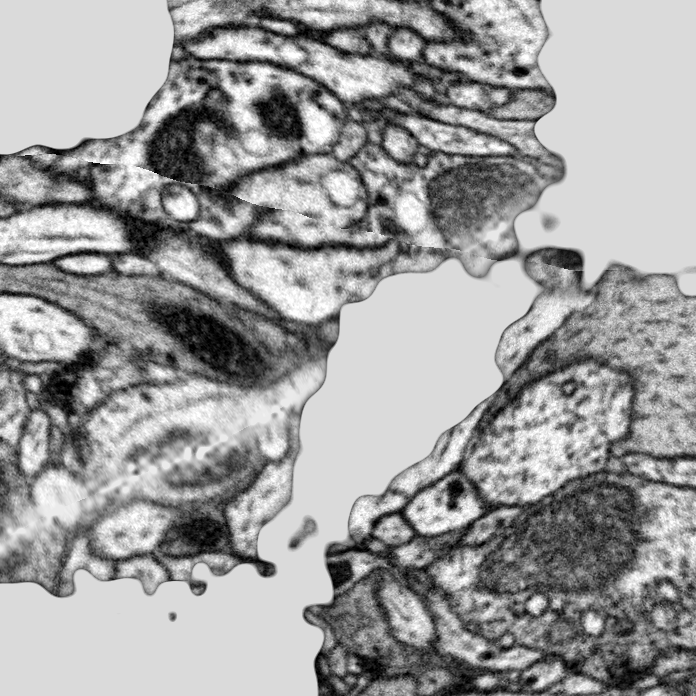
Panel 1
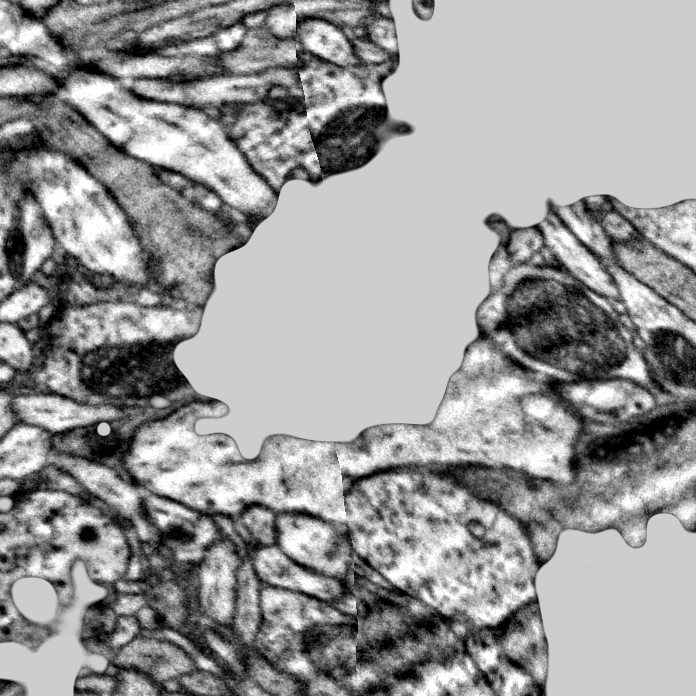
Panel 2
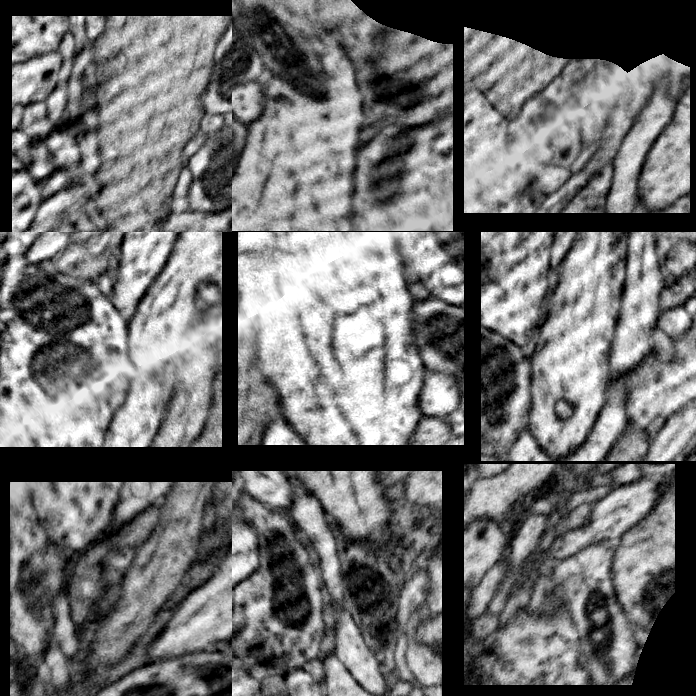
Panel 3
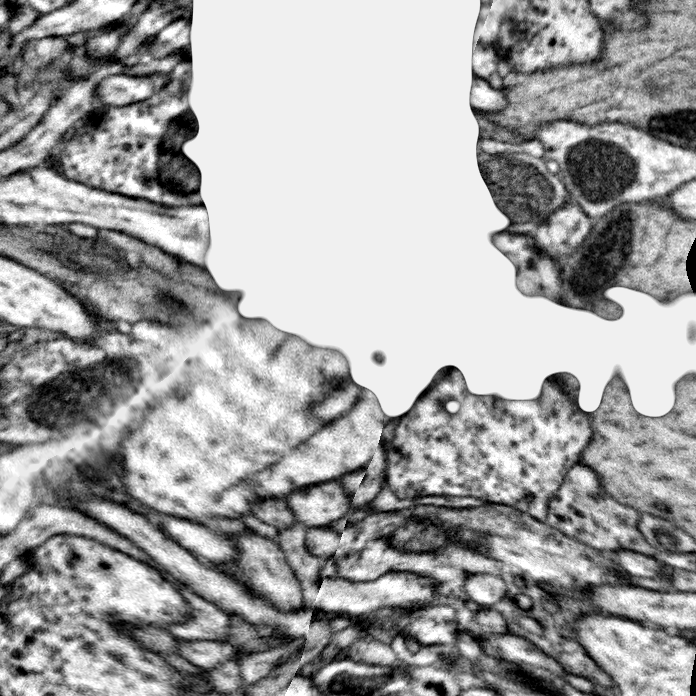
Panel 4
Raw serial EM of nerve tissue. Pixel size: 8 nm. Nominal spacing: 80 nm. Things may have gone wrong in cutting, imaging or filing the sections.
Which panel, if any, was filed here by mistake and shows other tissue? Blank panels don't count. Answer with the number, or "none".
none

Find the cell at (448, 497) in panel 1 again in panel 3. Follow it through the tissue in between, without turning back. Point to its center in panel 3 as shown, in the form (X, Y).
(441, 396)

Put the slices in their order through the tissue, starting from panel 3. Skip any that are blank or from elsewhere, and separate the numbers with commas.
3, 4, 2, 1

